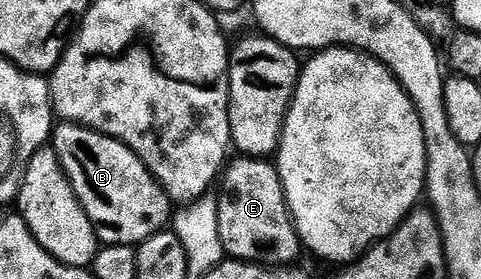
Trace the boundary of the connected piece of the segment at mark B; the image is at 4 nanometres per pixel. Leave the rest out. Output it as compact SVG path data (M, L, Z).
M60 122L55 125L50 137L50 146L58 154L60 165L72 184L74 194L86 210L96 226L96 239L105 245L130 244L139 246L149 240L156 232L165 231L167 222L174 212L173 201L168 199L164 189L160 187L152 172L140 159L129 150L124 143L112 136L103 136L93 128L85 128L82 124Z

